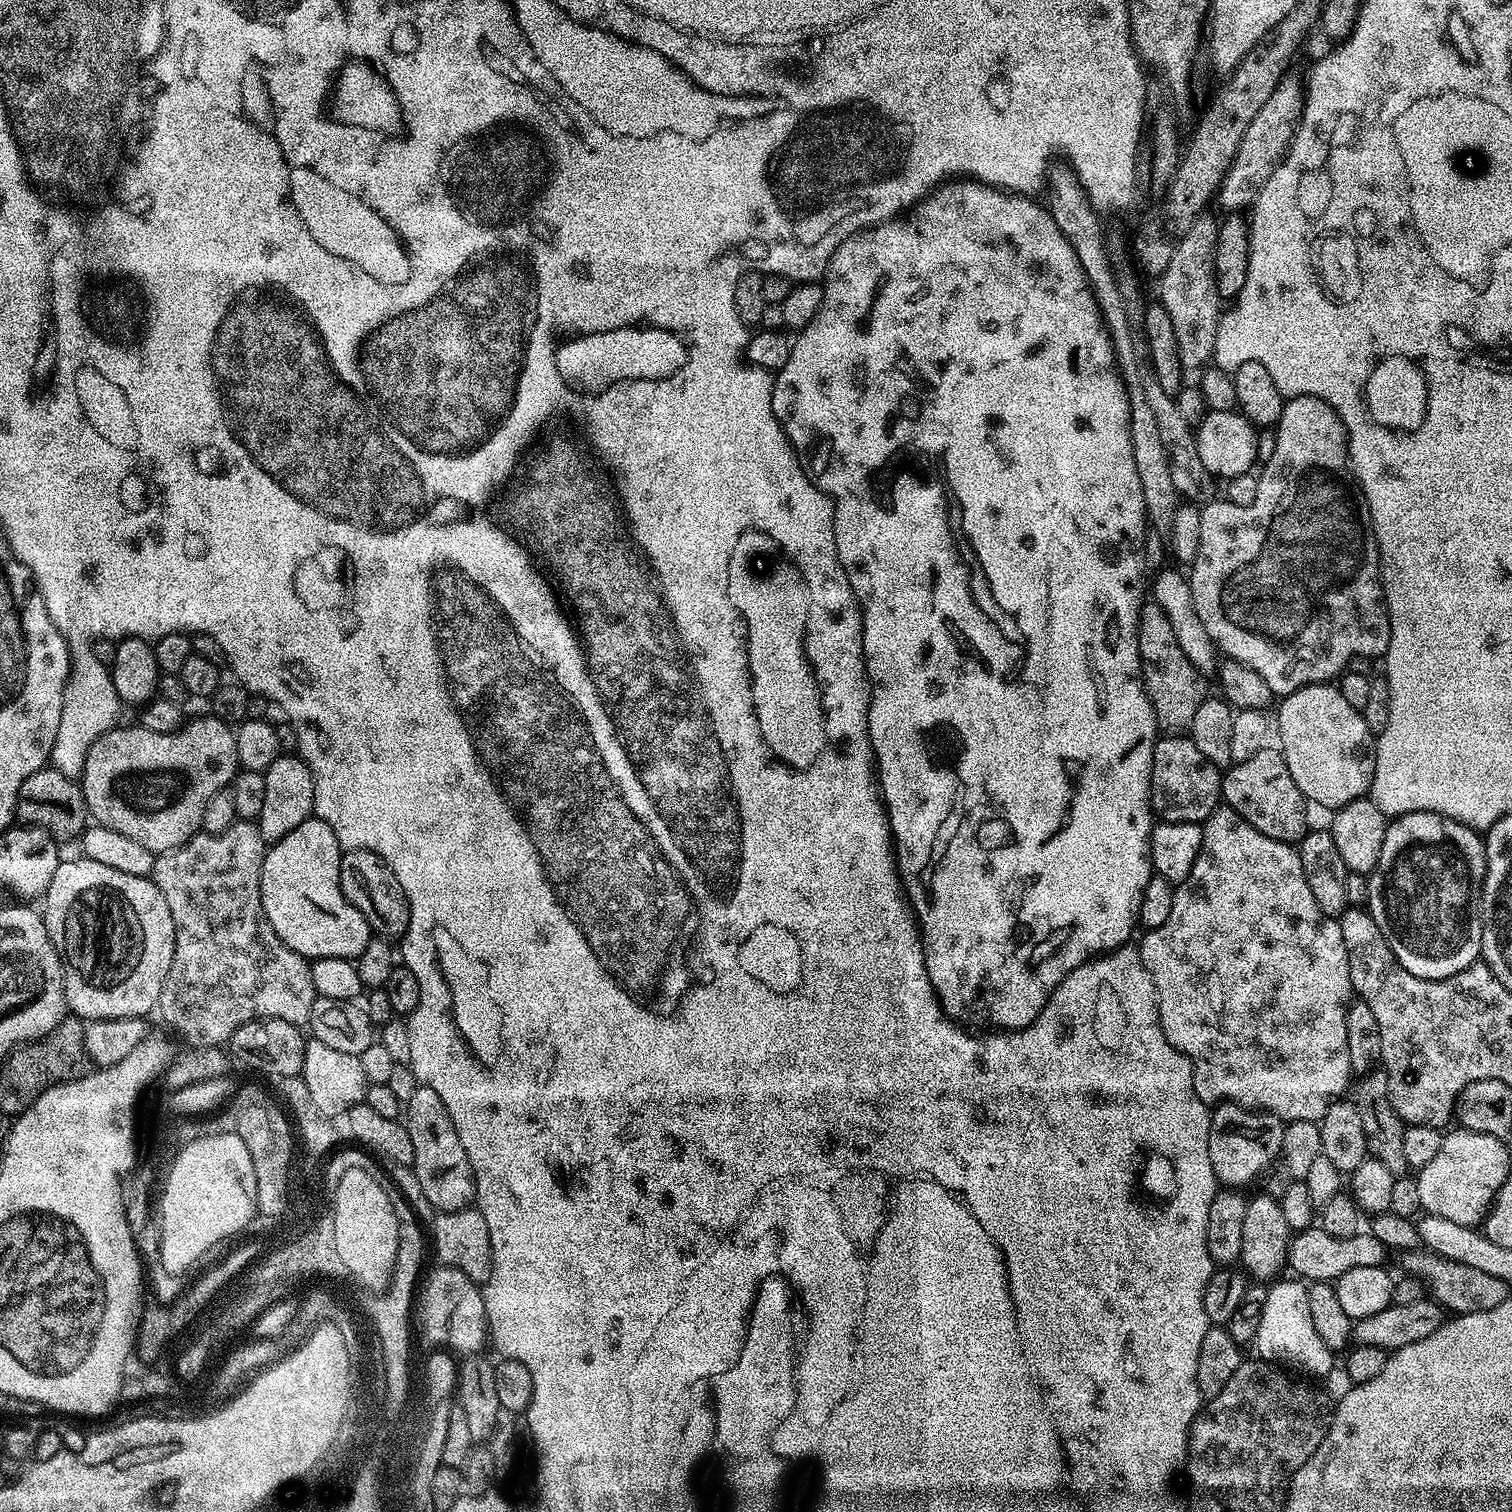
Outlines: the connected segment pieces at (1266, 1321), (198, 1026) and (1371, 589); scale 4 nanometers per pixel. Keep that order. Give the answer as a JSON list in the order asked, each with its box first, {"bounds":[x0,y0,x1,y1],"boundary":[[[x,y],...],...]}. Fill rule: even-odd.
[{"bounds":[1254,1278,1334,1378],"boundary":[[[1296,1278],[1284,1279],[1277,1279],[1268,1288],[1266,1307],[1262,1310],[1262,1323],[1258,1325],[1254,1341],[1255,1355],[1273,1366],[1283,1366],[1297,1373],[1305,1372],[1300,1373],[1305,1377],[1322,1378],[1334,1367],[1333,1349],[1328,1348],[1318,1335],[1318,1330],[1314,1330],[1314,1322],[1310,1319],[1308,1284]]]},{"bounds":[150,819,317,1045],"boundary":[[[237,819],[222,834],[197,832],[181,848],[159,853],[154,862],[150,879],[162,890],[176,927],[174,958],[170,974],[162,982],[158,1013],[185,1040],[185,1045],[227,1045],[234,1032],[251,1020],[282,1019],[299,1026],[308,1023],[317,997],[309,961],[274,934],[274,926],[270,926],[262,910],[260,883],[265,851],[259,823]]]},{"bounds":[1187,396,1390,698],"boundary":[[[1293,396],[1285,399],[1280,421],[1274,426],[1275,432],[1276,441],[1272,444],[1272,453],[1269,454],[1268,461],[1264,464],[1264,469],[1259,469],[1258,472],[1258,494],[1254,498],[1254,502],[1250,502],[1250,506],[1238,506],[1237,504],[1230,503],[1227,498],[1213,498],[1200,508],[1202,535],[1198,541],[1198,554],[1194,558],[1192,565],[1190,565],[1190,571],[1187,573],[1187,577],[1188,585],[1194,598],[1194,610],[1198,610],[1198,618],[1202,618],[1202,626],[1206,626],[1206,634],[1210,634],[1210,638],[1216,643],[1217,649],[1227,659],[1237,660],[1246,666],[1250,666],[1254,670],[1254,674],[1258,674],[1258,678],[1262,678],[1262,682],[1266,682],[1266,686],[1270,686],[1273,694],[1283,698],[1292,692],[1297,692],[1299,688],[1305,688],[1308,684],[1322,684],[1335,681],[1347,669],[1350,658],[1354,658],[1355,656],[1383,657],[1384,653],[1388,651],[1388,643],[1390,642],[1390,622],[1388,621],[1388,608],[1384,605],[1384,590],[1380,582],[1380,548],[1376,544],[1376,536],[1372,533],[1372,519],[1370,518],[1368,503],[1366,502],[1366,498],[1360,493],[1360,486],[1356,483],[1356,477],[1352,474],[1348,458],[1348,432],[1344,428],[1344,423],[1340,421],[1339,414],[1326,402],[1322,402],[1322,398]]]}]

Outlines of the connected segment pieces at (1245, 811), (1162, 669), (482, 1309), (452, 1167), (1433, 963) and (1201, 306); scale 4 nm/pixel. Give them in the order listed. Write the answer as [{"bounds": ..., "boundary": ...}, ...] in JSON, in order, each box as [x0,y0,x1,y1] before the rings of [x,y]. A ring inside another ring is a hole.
[{"bounds":[1220,746,1310,846],"boundary":[[[1266,746],[1262,750],[1258,750],[1258,754],[1254,754],[1254,758],[1235,761],[1232,767],[1223,773],[1220,791],[1223,803],[1225,805],[1228,803],[1233,808],[1229,809],[1239,819],[1250,822],[1250,826],[1254,826],[1254,830],[1262,830],[1262,834],[1266,834],[1266,838],[1274,838],[1283,844],[1296,846],[1310,830],[1308,812],[1304,809],[1306,807],[1304,795],[1302,790],[1298,790],[1298,782],[1294,782],[1294,777],[1290,774],[1290,766],[1286,766],[1286,758],[1279,747]]]},{"bounds":[1136,602,1206,734],"boundary":[[[1155,602],[1141,604],[1136,633],[1140,674],[1144,677],[1144,688],[1152,703],[1157,729],[1164,734],[1187,733],[1194,722],[1194,713],[1206,698],[1205,673],[1199,672],[1190,658],[1182,654],[1182,646],[1178,646],[1178,638],[1174,638],[1174,626],[1170,626],[1170,618],[1166,618],[1162,606]]]},{"bounds":[414,1266,489,1354],"boundary":[[[436,1266],[423,1277],[414,1300],[414,1312],[420,1316],[420,1328],[430,1343],[444,1350],[460,1354],[480,1354],[489,1343],[488,1319],[481,1285],[476,1284],[462,1270]]]},{"bounds":[402,1086,476,1213],"boundary":[[[417,1086],[406,1101],[402,1120],[408,1126],[410,1142],[414,1142],[414,1162],[410,1168],[416,1171],[416,1184],[425,1202],[436,1208],[437,1213],[457,1212],[469,1207],[476,1195],[476,1180],[472,1177],[470,1158],[466,1158],[462,1142],[458,1142],[458,1130],[454,1130],[454,1122],[450,1122],[442,1098],[438,1098],[434,1090]]]},{"bounds":[1366,812,1486,980],"boundary":[[[1411,812],[1405,816],[1397,816],[1391,821],[1386,830],[1386,838],[1382,842],[1382,858],[1378,858],[1378,866],[1368,876],[1368,902],[1366,911],[1369,916],[1378,922],[1378,930],[1386,938],[1390,950],[1418,978],[1427,980],[1441,980],[1447,976],[1458,974],[1458,970],[1466,970],[1466,966],[1477,963],[1480,954],[1480,913],[1478,911],[1478,893],[1480,885],[1484,882],[1484,867],[1486,866],[1486,850],[1484,849],[1484,836],[1479,831],[1462,822],[1454,822],[1442,814],[1433,812]]]},{"bounds":[1158,214,1222,370],"boundary":[[[1205,214],[1194,218],[1194,226],[1175,241],[1166,270],[1160,273],[1158,303],[1170,314],[1174,338],[1178,342],[1178,358],[1185,370],[1200,370],[1213,359],[1216,335],[1222,315],[1222,297],[1216,285],[1216,247],[1220,220]]]}]

